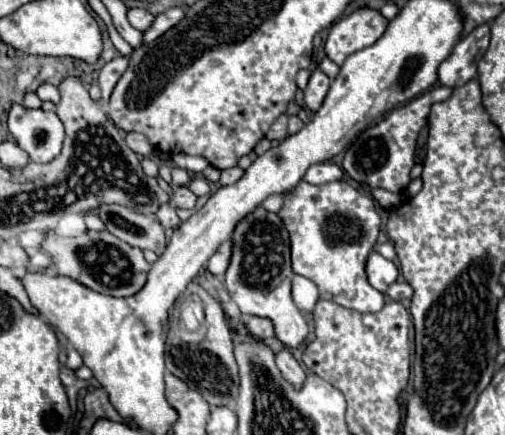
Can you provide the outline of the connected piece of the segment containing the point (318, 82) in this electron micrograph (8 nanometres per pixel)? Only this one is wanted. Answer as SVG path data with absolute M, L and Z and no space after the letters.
M317 67L311 73L311 79L309 79L309 83L307 83L305 91L303 91L305 93L305 105L307 105L307 109L317 111L321 107L327 91L329 91L329 85L331 85L331 79Z

